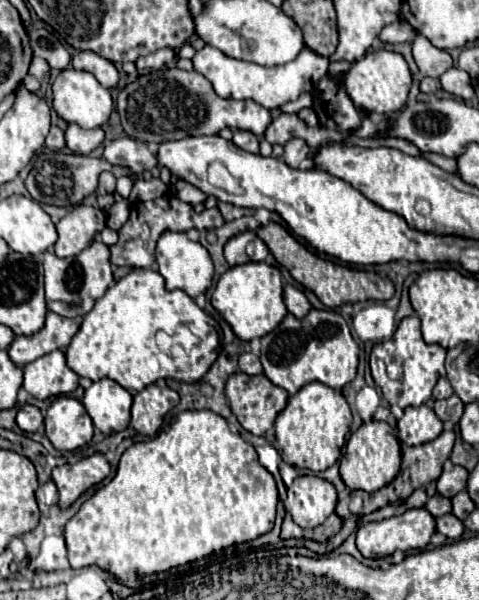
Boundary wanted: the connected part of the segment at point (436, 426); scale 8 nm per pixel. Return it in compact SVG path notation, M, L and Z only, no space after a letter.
M421 404L417 408L409 406L405 408L405 416L399 420L397 430L403 444L419 446L437 438L443 432L443 422L427 404Z

